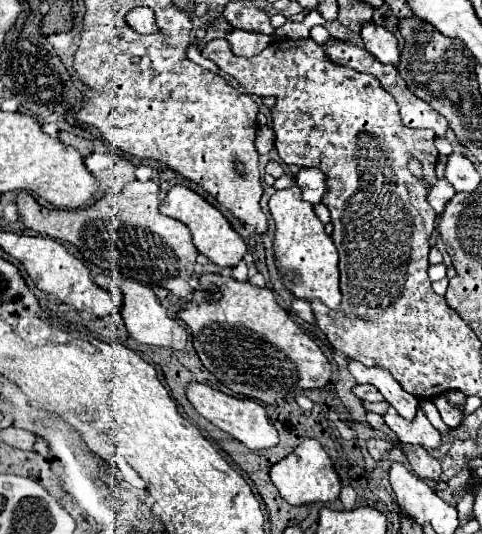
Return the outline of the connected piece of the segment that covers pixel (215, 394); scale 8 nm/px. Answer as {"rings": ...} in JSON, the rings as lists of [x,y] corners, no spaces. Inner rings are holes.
{"rings":[[[198,382],[188,384],[186,398],[190,400],[190,404],[196,408],[196,412],[200,416],[210,420],[214,426],[228,432],[236,440],[240,440],[246,448],[250,448],[250,450],[266,450],[266,448],[272,448],[272,446],[278,444],[278,432],[270,424],[270,420],[266,416],[266,410],[256,400],[232,398],[232,396],[226,396],[226,394],[214,390],[214,388],[206,386],[206,384],[198,384]]]}

